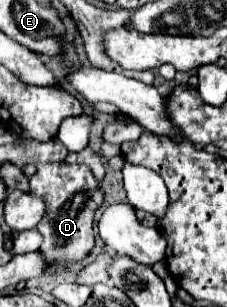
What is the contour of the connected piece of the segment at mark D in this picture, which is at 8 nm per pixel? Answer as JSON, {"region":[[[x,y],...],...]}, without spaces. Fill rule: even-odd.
{"region":[[[39,164],[37,174],[29,180],[31,192],[43,198],[47,210],[43,220],[37,224],[43,242],[37,252],[47,260],[49,274],[63,274],[77,262],[81,262],[95,246],[93,220],[97,208],[103,204],[103,192],[89,166],[61,164]]]}

